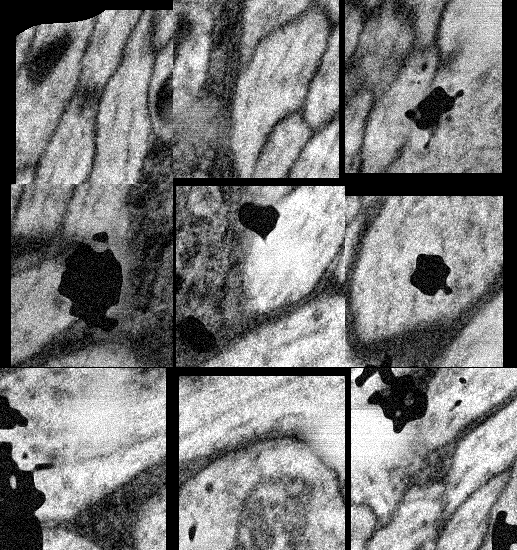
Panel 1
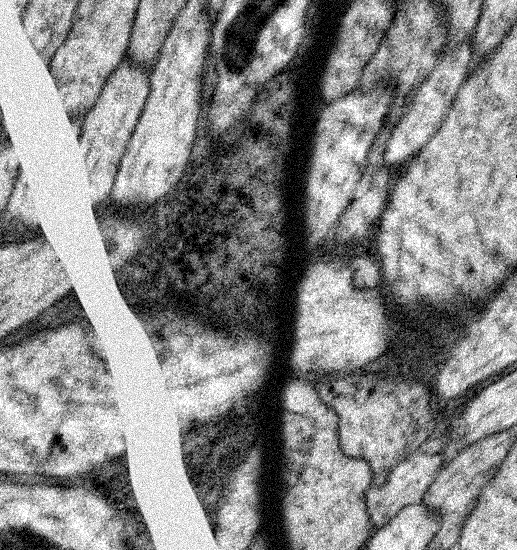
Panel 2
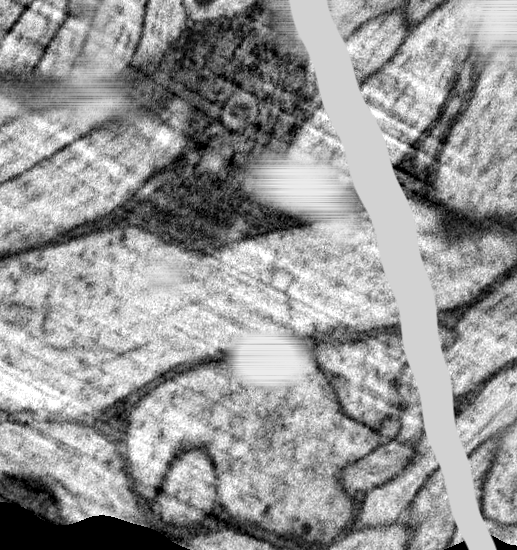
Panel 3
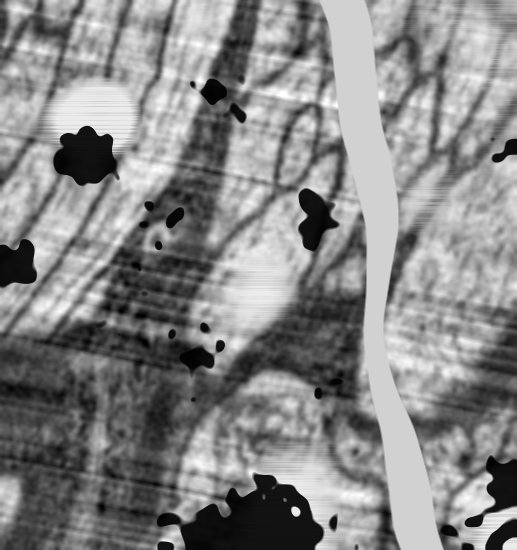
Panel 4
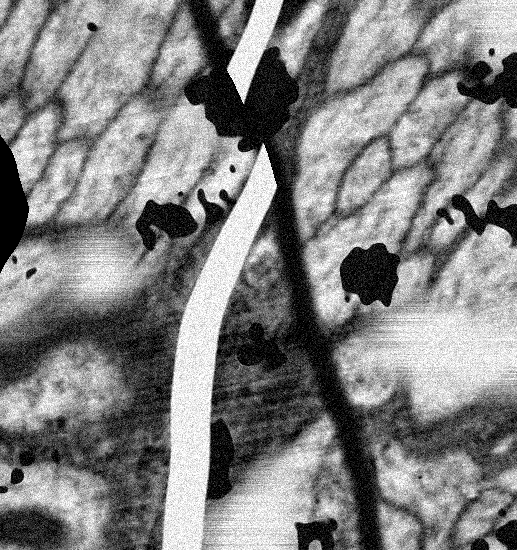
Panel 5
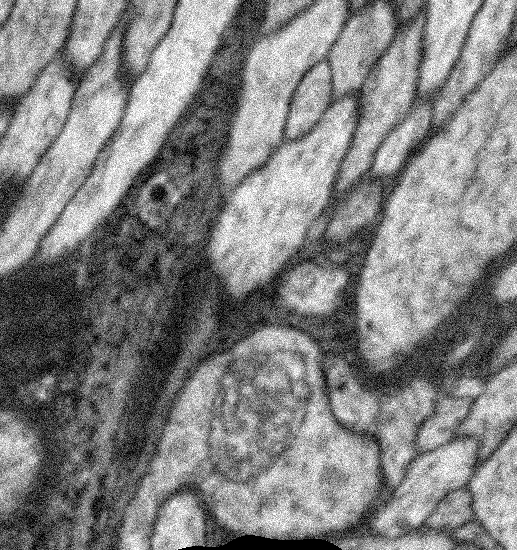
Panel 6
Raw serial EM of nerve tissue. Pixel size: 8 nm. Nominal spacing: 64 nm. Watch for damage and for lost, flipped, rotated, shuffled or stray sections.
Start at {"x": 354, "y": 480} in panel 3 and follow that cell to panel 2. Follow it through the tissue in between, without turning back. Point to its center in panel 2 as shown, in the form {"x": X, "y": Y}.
{"x": 409, "y": 480}

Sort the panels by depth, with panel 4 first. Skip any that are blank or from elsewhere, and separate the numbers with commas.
4, 6, 5, 2, 1, 3

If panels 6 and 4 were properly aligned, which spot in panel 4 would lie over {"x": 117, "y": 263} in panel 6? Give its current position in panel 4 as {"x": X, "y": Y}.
{"x": 112, "y": 311}

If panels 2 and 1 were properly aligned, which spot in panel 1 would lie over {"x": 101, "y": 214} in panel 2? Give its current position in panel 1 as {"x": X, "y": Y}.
{"x": 45, "y": 272}

